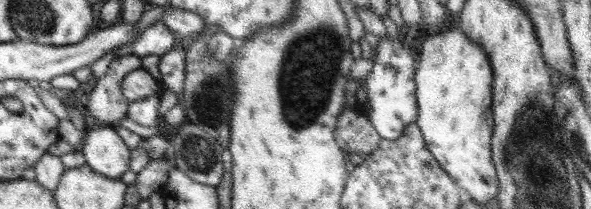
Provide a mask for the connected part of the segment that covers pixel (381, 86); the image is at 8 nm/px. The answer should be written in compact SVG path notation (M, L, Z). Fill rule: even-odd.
M383 37L377 46L377 55L373 58L373 66L364 80L367 93L367 106L370 106L371 125L381 139L395 140L403 134L403 130L416 122L418 106L416 101L415 60L411 49L403 45L400 38Z

